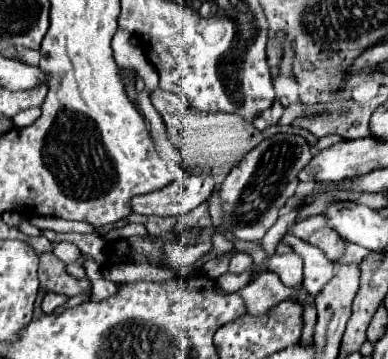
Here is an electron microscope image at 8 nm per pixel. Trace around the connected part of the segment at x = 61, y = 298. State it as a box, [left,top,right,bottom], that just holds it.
[42,291,68,313]

